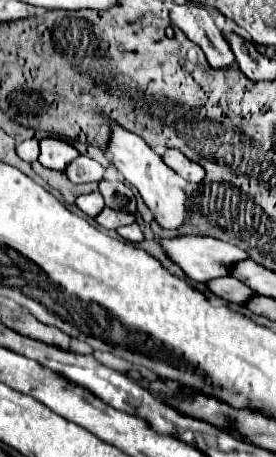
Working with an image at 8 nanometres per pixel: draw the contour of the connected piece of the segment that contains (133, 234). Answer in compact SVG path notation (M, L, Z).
M132 223L132 225L128 225L128 227L120 227L120 229L116 229L116 231L118 231L120 237L124 237L126 241L132 241L132 243L138 243L138 241L144 239L144 237L142 237L142 229L138 227L138 223Z

